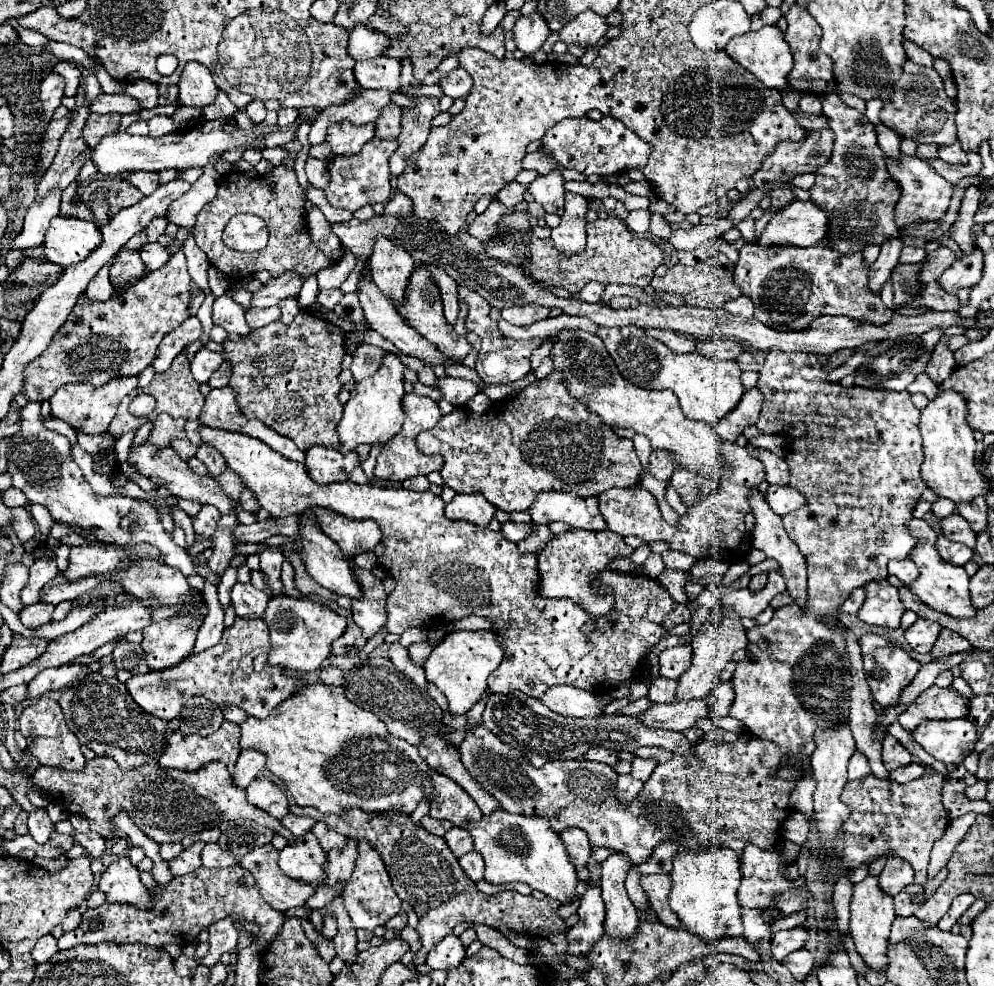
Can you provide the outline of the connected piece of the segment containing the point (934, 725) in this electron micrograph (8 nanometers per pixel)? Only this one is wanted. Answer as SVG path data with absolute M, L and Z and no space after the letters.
M922 720L914 732L910 732L912 740L918 742L932 758L944 762L944 764L960 764L976 746L978 734L976 726L968 720Z

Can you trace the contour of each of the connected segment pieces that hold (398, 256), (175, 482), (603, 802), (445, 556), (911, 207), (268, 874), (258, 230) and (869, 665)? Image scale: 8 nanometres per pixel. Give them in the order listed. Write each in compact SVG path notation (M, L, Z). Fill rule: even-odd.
M378 238L370 256L370 270L374 284L384 296L388 296L396 308L402 306L408 280L414 272L412 256L388 238Z
M142 444L142 446L136 446L130 450L130 456L128 456L128 462L134 464L134 468L150 478L158 488L166 488L170 490L172 496L182 496L182 498L188 498L188 500L198 500L200 504L212 504L216 506L222 514L230 512L232 506L230 506L230 498L226 498L226 494L222 494L222 490L218 490L218 484L210 478L210 476L202 476L198 478L196 474L192 474L188 470L188 464L184 460L180 460L180 456L174 452L174 450L164 450L164 454L154 454L154 446L150 444Z
M484 726L468 730L458 750L462 754L462 764L466 766L466 770L474 778L478 778L478 782L500 802L506 812L522 816L544 816L550 820L550 826L556 834L560 834L564 828L582 828L594 848L606 846L616 852L626 852L634 866L646 862L654 854L654 848L666 840L676 842L686 852L730 846L738 854L738 858L742 858L748 844L758 844L758 848L762 850L778 850L778 846L782 844L782 824L788 812L792 812L792 804L788 798L796 786L796 782L782 782L774 778L774 770L780 766L786 752L772 742L754 738L748 732L740 734L736 742L700 740L698 744L694 744L694 754L690 756L674 754L668 762L656 766L640 794L628 804L616 798L616 774L612 774L610 766L600 762L558 760L548 762L542 768L534 768L526 762L526 758L522 758L520 750L514 750L500 742Z
M202 426L202 428L200 428L200 436L202 436L202 442L212 444L212 446L224 456L226 464L242 478L242 482L244 482L246 488L250 488L252 492L256 492L256 496L258 496L258 500L260 500L260 506L262 506L264 510L268 510L270 516L274 516L274 518L286 518L288 514L304 512L304 510L310 508L310 506L322 506L322 508L334 510L334 512L338 512L338 514L342 514L342 516L346 516L346 518L372 518L372 520L378 522L378 526L380 526L380 530L382 530L382 540L376 544L374 554L376 554L378 562L388 570L388 574L396 580L396 588L388 594L388 622L386 622L386 626L384 626L382 632L380 632L378 636L368 640L366 646L356 657L348 655L330 656L332 664L343 671L349 671L354 666L358 666L364 658L368 657L369 653L384 642L384 638L388 633L402 634L406 628L418 626L420 628L433 630L434 624L439 626L441 625L442 620L454 622L461 618L476 614L476 616L482 616L482 618L490 620L492 624L498 622L498 618L514 618L514 622L518 622L518 626L506 626L506 650L504 650L504 660L500 662L500 666L498 666L498 668L490 674L490 678L488 678L488 688L490 688L490 692L494 692L494 694L508 694L508 692L520 690L520 692L530 694L530 696L534 696L534 698L542 698L542 694L544 694L548 688L552 688L552 686L556 686L556 684L570 684L570 686L574 686L574 688L580 688L580 690L586 690L586 692L592 692L592 694L608 694L616 684L630 682L632 678L634 678L634 680L648 680L650 672L648 672L648 666L646 666L646 658L648 658L648 654L650 654L650 648L654 648L662 638L666 638L668 632L670 632L674 626L678 626L678 624L682 624L682 622L690 622L690 610L688 610L684 604L674 602L674 598L668 594L668 590L664 590L656 580L652 580L652 578L648 578L648 576L642 576L642 574L634 574L634 576L632 576L632 574L626 574L626 572L604 570L602 574L596 574L596 580L592 582L592 590L594 590L594 592L602 592L602 594L610 594L610 592L612 592L612 596L614 596L614 608L612 608L612 612L606 614L604 618L594 620L594 622L596 622L596 630L594 630L592 634L590 634L590 632L584 632L582 626L588 624L588 622L592 620L592 616L586 614L586 610L582 610L582 606L580 606L578 602L574 602L574 600L570 600L570 598L558 598L558 600L552 598L552 600L550 600L550 598L542 598L542 596L538 594L538 580L540 580L540 576L538 576L538 560L536 560L534 554L524 554L524 552L520 552L518 546L516 546L514 542L508 542L508 540L502 536L502 532L492 532L490 528L474 526L472 522L462 522L462 520L450 520L450 518L446 518L446 516L444 516L444 510L442 510L442 498L436 496L434 492L430 492L430 490L414 492L414 490L404 490L404 488L396 488L396 490L394 490L394 488L370 486L370 484L356 484L356 482L350 482L350 480L348 480L348 482L336 482L336 484L330 484L330 486L320 486L320 484L316 484L316 482L310 478L310 474L308 474L308 470L304 468L304 464L300 464L300 462L290 462L290 460L282 458L278 452L274 452L272 448L268 448L266 444L262 444L260 440L256 440L256 438L252 438L252 436L242 436L242 434L238 434L238 432L226 432L226 430L214 430L214 428L208 428L208 426Z
M900 154L900 158L896 158L896 160L886 158L886 170L900 188L900 210L896 210L896 224L900 228L908 226L910 220L914 222L914 218L938 218L938 214L942 214L942 210L948 210L950 198L954 194L954 186L950 182L946 182L940 174L936 174L936 170L932 170L920 158L916 158L916 156L912 158L906 154Z
M272 844L246 854L240 866L252 872L262 898L278 912L294 906L304 906L306 900L314 894L312 886L294 882L292 878L286 878L286 874L282 874L278 866L278 850Z
M236 214L224 228L224 244L240 252L258 252L268 242L268 228L256 214Z
M864 634L860 640L858 640L860 648L862 648L862 658L864 658L864 670L866 670L866 676L868 676L868 686L872 690L872 696L874 700L880 704L880 706L890 706L898 700L898 694L904 686L908 686L914 678L914 674L918 672L920 664L910 658L904 650L900 650L898 646L890 644L884 636L880 634Z

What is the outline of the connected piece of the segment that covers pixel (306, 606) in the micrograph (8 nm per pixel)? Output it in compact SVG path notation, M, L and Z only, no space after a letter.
M286 594L270 596L264 622L270 628L270 662L296 672L316 670L322 660L328 658L332 640L336 640L348 624L344 616L336 614L322 602L314 602L310 598L290 598Z

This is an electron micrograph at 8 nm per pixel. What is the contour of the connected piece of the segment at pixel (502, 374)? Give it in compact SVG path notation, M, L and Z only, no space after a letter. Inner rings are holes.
M458 286L458 300L468 304L466 328L482 338L482 348L480 348L480 354L476 360L476 372L482 378L482 382L484 384L510 384L510 382L526 376L530 372L530 354L542 344L542 340L540 338L510 340L510 338L502 336L498 330L498 324L494 320L490 320L490 316L488 316L490 304L486 302L486 298L482 298L480 294L476 294L474 290L470 290L466 286Z

